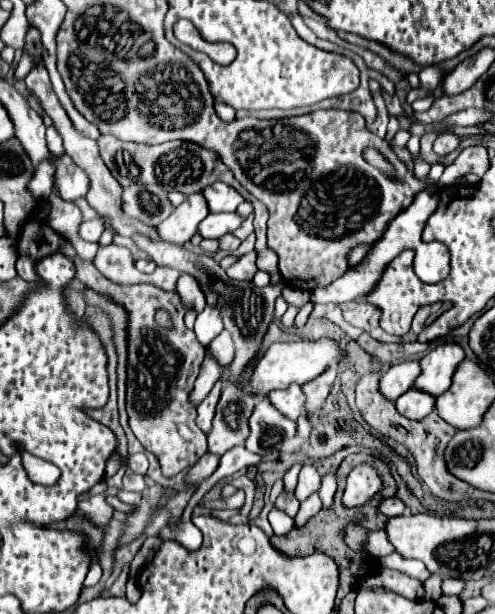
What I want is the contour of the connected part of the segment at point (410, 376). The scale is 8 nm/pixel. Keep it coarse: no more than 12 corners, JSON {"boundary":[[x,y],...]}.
{"boundary":[[418,359],[392,365],[380,391],[396,401],[420,375]]}

